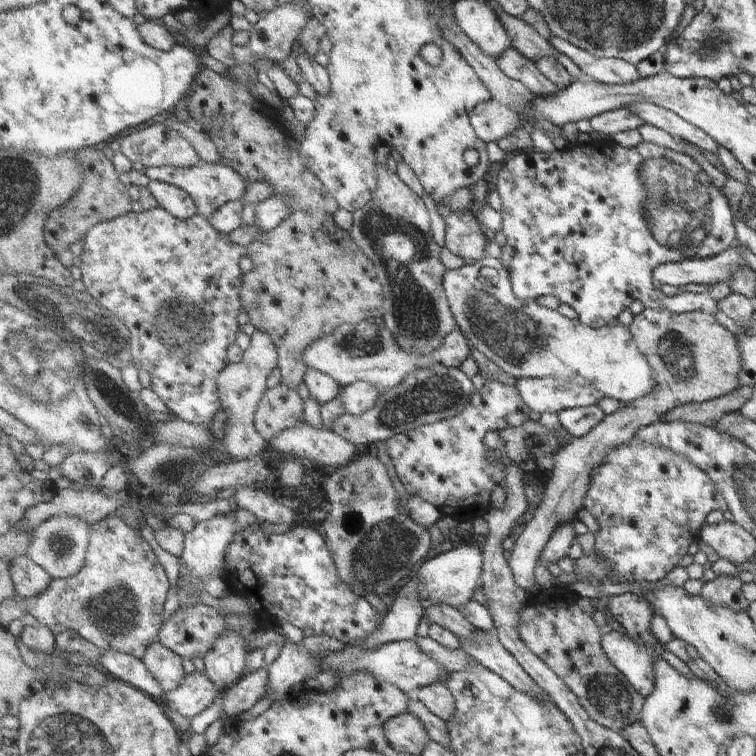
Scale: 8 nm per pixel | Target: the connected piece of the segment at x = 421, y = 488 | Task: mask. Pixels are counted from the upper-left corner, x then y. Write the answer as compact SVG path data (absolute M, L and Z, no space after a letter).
M491 380L471 395L461 414L397 434L385 442L385 448L407 492L434 504L444 516L457 521L473 520L485 517L492 509L493 486L498 480L506 480L508 473L500 459L491 457L493 448L483 442L485 434L523 426L529 421L529 412L531 408L516 385Z

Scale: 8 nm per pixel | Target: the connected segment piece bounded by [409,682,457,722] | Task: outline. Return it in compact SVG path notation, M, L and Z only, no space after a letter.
M433 682L431 686L412 690L409 694L411 699L423 702L433 714L436 714L445 722L451 722L455 718L455 712L457 712L455 698L445 684Z

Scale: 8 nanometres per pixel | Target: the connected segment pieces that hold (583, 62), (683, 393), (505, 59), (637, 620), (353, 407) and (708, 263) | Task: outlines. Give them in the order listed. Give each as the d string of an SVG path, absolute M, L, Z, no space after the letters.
M553 36L550 43L559 53L565 54L579 70L591 76L595 82L611 86L631 84L631 82L640 78L635 65L624 60L603 56L595 57L586 50L577 48L558 36Z
M644 309L639 314L633 315L631 323L626 327L630 331L635 348L649 365L651 378L653 378L653 382L657 387L649 395L637 398L637 400L633 400L633 402L625 404L625 406L619 406L615 412L603 418L595 426L595 430L591 430L585 438L569 438L567 444L553 457L555 468L553 468L551 480L545 484L543 502L534 510L534 517L524 528L516 532L517 538L508 560L517 586L524 588L527 593L536 591L535 566L539 562L542 550L547 546L549 540L553 538L553 534L559 528L559 524L571 523L576 512L582 507L585 490L589 488L589 474L591 474L591 470L595 466L599 466L603 462L603 458L607 457L618 446L625 445L638 428L658 423L659 418L667 410L673 410L675 406L683 406L683 404L699 404L700 402L725 396L725 394L733 394L739 386L737 374L741 370L741 358L739 358L739 346L735 344L735 334L731 334L723 326L719 326L719 322L715 322L712 314L703 311L673 313L665 309Z
M514 46L497 61L507 76L523 82L535 96L553 96L561 89L537 68L536 63L523 56Z
M623 593L618 596L608 596L605 600L609 603L610 612L613 612L623 630L614 630L601 636L600 646L611 664L625 676L631 688L635 690L635 697L647 698L647 695L651 694L651 690L653 690L651 662L653 662L653 658L660 657L655 652L655 642L659 642L659 640L649 630L654 613L641 595Z
M357 381L347 385L340 391L340 399L343 402L345 413L351 415L365 414L368 410L375 408L379 400L379 390L365 381Z
M732 245L705 259L685 259L678 263L661 264L653 270L651 278L659 284L669 284L680 289L685 284L704 284L711 286L717 282L727 282L729 274L737 272L741 266L747 266L746 260Z

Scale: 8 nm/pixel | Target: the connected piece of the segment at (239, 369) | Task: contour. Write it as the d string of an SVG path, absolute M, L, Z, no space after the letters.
M257 328L251 336L249 347L244 351L243 362L229 363L219 377L219 398L222 399L223 414L227 414L227 451L233 461L265 452L267 441L255 428L255 412L263 395L267 392L267 379L278 366L279 350L267 332Z

